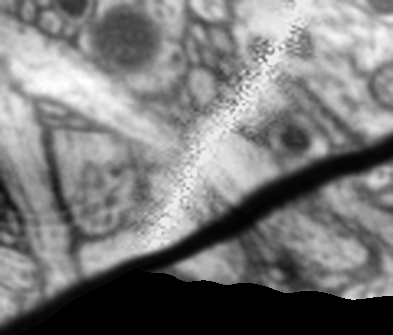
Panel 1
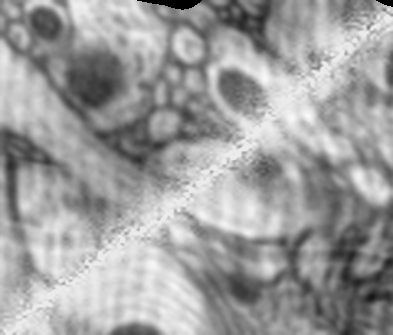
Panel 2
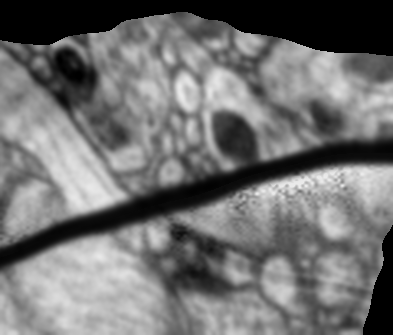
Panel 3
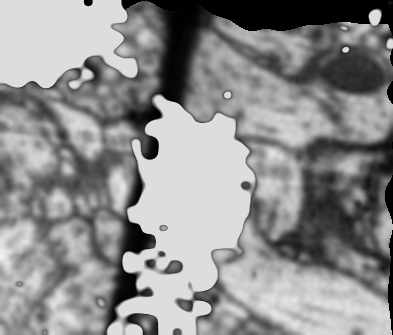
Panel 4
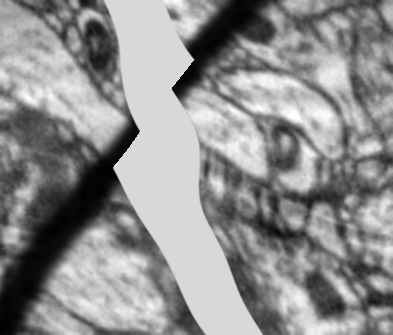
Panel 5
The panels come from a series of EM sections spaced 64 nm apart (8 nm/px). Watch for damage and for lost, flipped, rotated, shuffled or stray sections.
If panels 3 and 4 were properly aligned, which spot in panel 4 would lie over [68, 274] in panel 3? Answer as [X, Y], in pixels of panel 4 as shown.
[216, 95]

